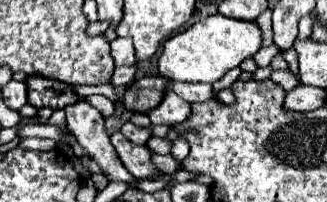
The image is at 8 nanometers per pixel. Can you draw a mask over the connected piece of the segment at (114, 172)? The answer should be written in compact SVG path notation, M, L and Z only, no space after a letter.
M79 100L71 106L65 106L65 114L71 134L75 134L85 152L91 154L93 160L101 166L109 182L125 182L131 186L139 182L137 178L131 178L123 162L119 162L119 156L115 154L109 136L105 134L103 116L93 106L89 106L85 100Z

